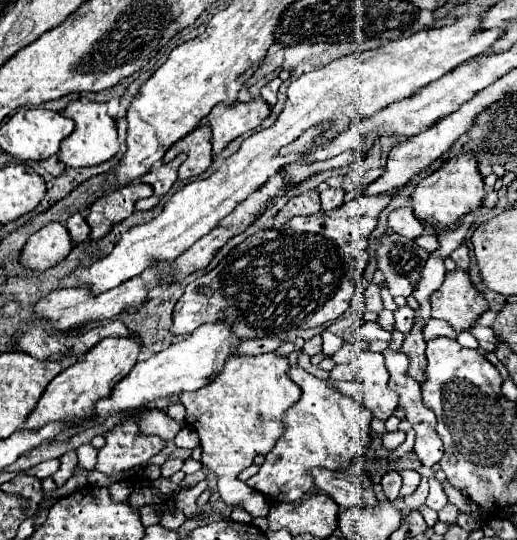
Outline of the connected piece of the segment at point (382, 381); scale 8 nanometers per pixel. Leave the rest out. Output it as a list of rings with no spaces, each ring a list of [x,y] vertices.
[[[364,350],[360,354],[356,354],[356,358],[350,362],[350,368],[352,372],[356,372],[357,379],[362,384],[363,392],[363,404],[376,416],[376,418],[382,418],[386,420],[398,406],[398,398],[396,398],[396,392],[388,388],[388,382],[390,374],[384,366],[384,356],[380,352],[372,352],[372,350]]]

